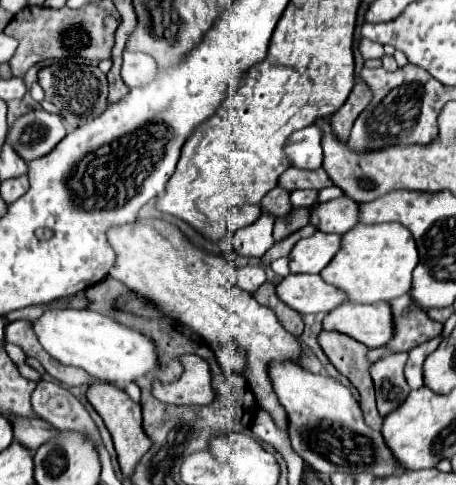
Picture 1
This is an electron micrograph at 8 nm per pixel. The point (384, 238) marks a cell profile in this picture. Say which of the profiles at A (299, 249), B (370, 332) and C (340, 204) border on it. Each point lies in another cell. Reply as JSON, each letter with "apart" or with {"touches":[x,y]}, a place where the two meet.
{"A":{"touches":[334,256]},"B":{"touches":[366,303]},"C":{"touches":[351,228]}}

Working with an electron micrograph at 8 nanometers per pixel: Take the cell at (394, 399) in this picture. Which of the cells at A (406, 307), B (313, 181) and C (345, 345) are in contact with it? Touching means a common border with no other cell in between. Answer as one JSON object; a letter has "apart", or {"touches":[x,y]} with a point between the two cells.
{"A":{"touches":[398,352]},"B":"apart","C":{"touches":[374,392]}}

